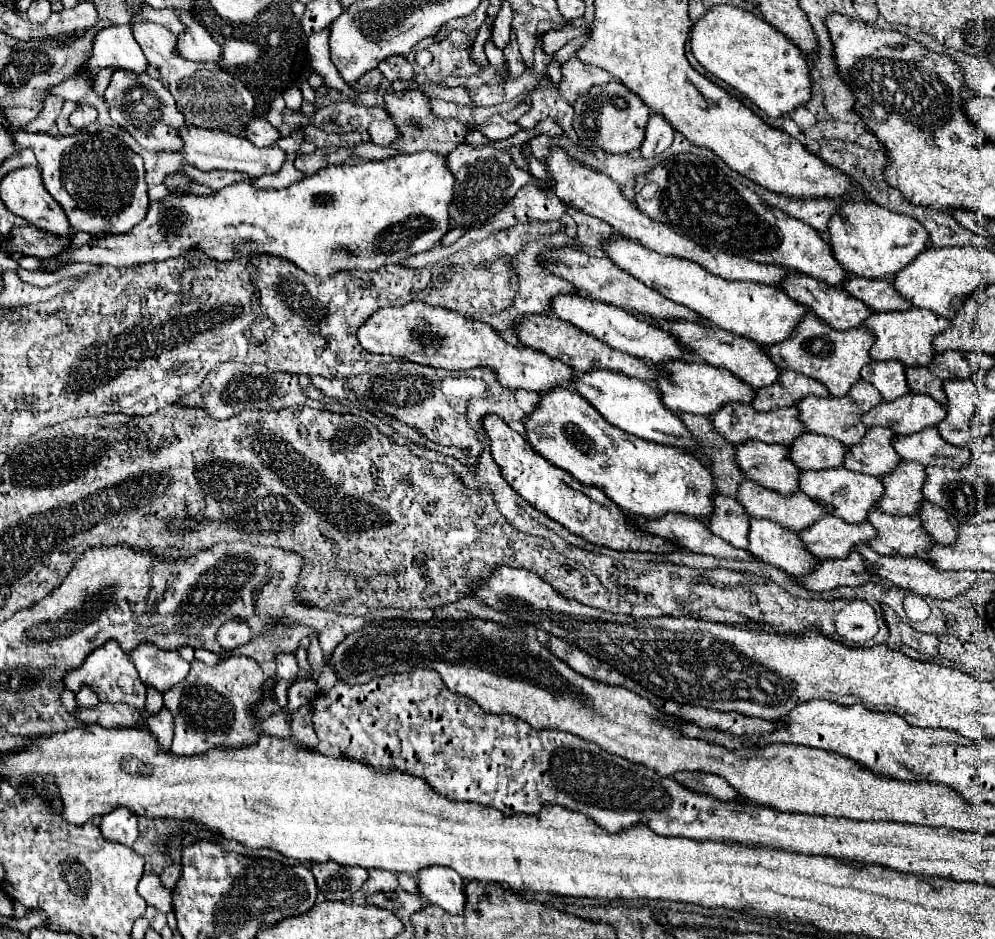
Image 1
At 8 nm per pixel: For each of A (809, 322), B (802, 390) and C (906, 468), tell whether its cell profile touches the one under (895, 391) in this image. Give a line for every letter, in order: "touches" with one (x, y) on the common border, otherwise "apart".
A: touches (863, 366)
B: apart
C: apart

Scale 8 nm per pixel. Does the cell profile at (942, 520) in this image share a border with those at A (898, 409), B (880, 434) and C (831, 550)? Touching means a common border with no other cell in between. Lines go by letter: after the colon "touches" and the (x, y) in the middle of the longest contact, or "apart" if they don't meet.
A: apart
B: apart
C: apart

